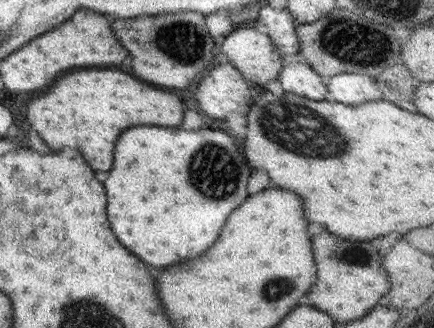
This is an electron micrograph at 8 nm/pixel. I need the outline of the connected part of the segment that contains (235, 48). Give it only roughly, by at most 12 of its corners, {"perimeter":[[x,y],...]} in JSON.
{"perimeter":[[255,28],[229,33],[221,51],[254,87],[278,79],[283,55]]}

